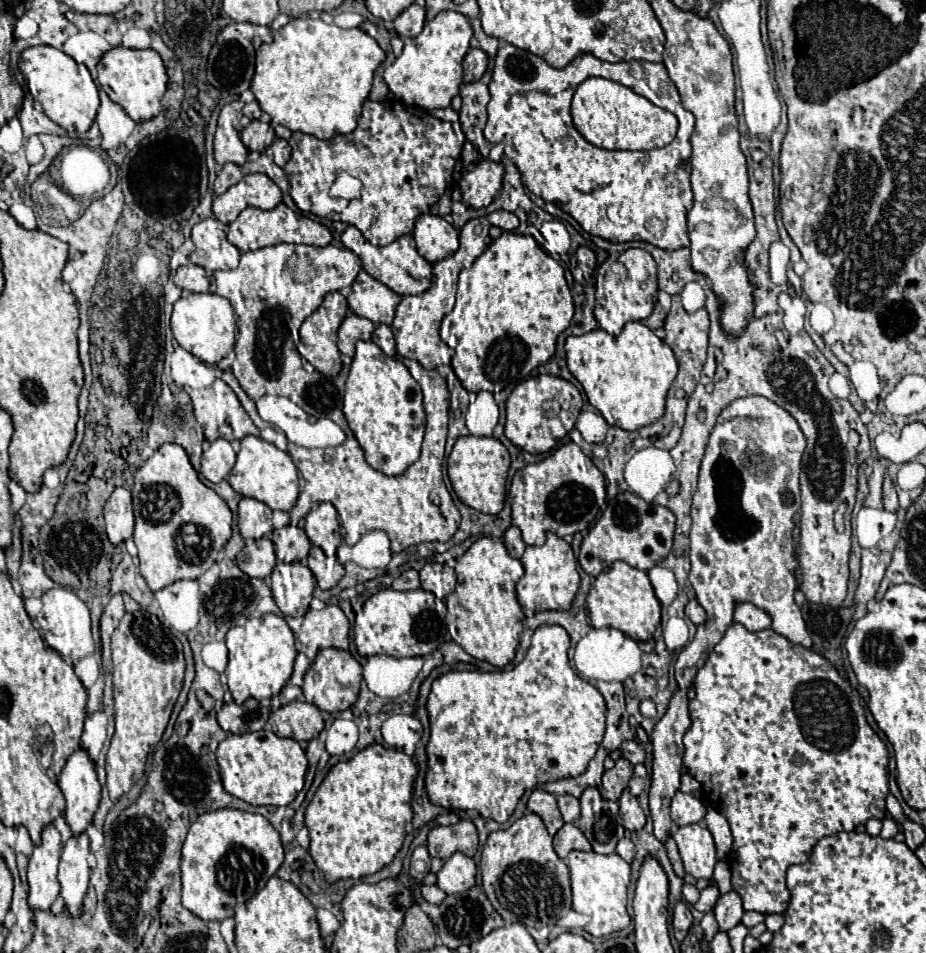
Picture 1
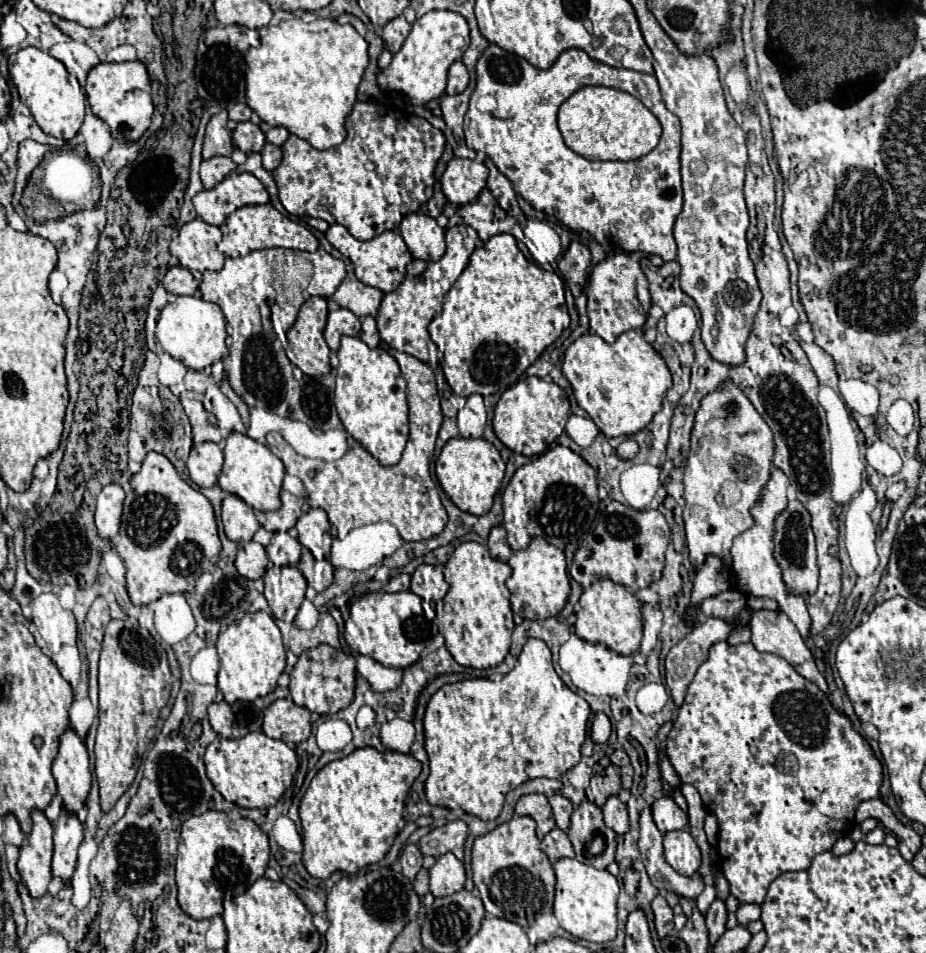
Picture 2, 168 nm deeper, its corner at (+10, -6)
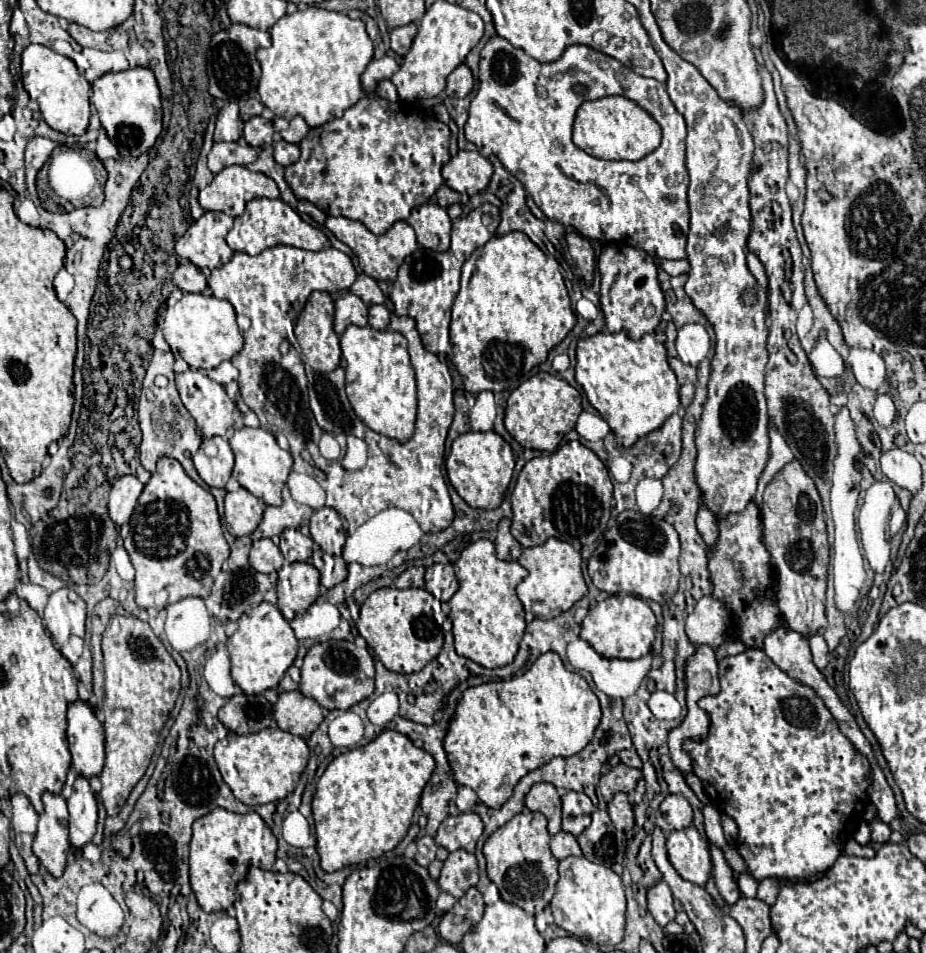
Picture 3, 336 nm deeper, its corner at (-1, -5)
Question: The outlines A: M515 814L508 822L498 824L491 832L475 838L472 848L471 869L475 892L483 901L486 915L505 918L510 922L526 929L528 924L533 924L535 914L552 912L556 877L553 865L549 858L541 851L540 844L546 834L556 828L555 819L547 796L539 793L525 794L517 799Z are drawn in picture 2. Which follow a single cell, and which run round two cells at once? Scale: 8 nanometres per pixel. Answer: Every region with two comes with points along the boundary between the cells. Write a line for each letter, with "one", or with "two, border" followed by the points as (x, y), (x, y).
A: two, border (515, 813), (528, 815), (535, 822), (535, 834), (540, 839)

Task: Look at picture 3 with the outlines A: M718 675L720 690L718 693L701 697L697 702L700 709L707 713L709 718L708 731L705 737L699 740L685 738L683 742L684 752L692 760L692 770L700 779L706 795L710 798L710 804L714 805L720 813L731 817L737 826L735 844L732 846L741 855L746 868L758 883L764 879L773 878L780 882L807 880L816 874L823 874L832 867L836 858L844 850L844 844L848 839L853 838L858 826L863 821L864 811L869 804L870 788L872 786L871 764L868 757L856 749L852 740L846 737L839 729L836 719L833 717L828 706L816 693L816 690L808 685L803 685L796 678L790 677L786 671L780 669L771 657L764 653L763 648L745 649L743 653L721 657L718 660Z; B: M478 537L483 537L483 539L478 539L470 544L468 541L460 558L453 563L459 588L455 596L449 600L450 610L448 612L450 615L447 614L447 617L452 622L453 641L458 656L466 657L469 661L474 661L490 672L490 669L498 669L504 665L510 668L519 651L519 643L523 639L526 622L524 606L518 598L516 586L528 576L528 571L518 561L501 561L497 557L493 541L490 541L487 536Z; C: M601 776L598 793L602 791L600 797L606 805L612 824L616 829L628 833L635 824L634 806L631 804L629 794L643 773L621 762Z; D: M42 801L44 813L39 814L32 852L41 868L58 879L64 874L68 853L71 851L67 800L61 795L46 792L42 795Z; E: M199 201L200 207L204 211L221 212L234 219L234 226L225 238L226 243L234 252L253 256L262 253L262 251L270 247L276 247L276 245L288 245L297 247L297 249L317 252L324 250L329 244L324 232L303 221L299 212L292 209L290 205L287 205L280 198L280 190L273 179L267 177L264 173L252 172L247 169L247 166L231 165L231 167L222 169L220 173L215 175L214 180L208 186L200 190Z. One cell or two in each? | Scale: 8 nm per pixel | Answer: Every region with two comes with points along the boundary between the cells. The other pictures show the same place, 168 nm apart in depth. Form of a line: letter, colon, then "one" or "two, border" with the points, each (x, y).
A: one
B: one
C: two, border (628, 794), (620, 791), (605, 803)
D: one
E: two, border (279, 198), (270, 198), (268, 196), (253, 198), (234, 219)

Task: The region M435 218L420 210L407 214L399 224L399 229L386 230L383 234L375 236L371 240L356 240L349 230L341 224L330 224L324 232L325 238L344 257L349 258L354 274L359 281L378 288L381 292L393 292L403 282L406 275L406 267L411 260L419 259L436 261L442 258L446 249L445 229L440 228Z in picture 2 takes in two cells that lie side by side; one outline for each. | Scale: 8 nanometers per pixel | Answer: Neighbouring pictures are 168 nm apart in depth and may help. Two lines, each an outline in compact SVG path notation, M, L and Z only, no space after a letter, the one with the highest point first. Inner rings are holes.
M420 210L407 214L399 224L398 232L412 258L426 261L442 258L446 249L446 230L440 228L435 221L425 210Z
M330 224L327 231L324 232L325 238L330 244L334 246L344 257L349 258L352 267L354 267L354 274L359 281L378 288L381 292L393 292L397 286L403 282L406 275L406 267L410 264L412 254L410 254L401 233L398 229L386 230L383 234L375 236L371 240L356 240L351 236L349 230L341 224Z

